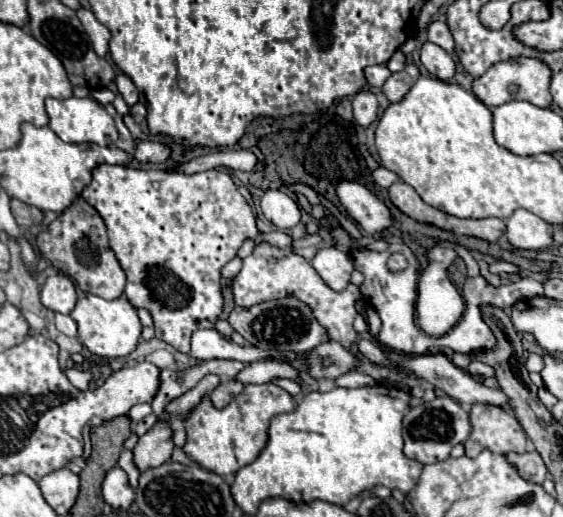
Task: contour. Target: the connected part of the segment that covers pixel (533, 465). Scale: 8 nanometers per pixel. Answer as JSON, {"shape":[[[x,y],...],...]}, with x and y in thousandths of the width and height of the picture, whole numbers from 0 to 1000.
{"shape":[[[943,872],[943,876],[901,876],[901,888],[904,896],[911,896],[922,911],[922,919],[929,926],[940,926],[947,934],[964,934],[968,919],[972,919],[972,903],[961,888],[961,880],[954,872]]]}

